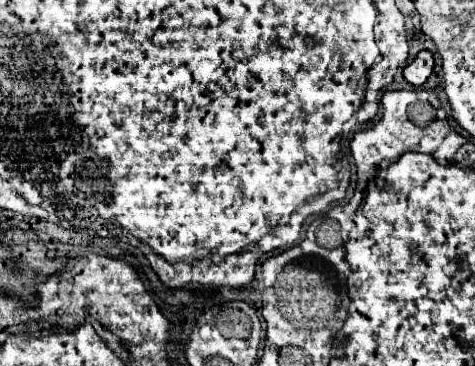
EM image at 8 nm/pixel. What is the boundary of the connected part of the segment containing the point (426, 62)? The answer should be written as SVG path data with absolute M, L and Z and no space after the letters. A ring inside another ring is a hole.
M421 50L411 64L405 66L403 70L403 76L409 84L413 86L421 86L433 72L433 56L429 50Z

